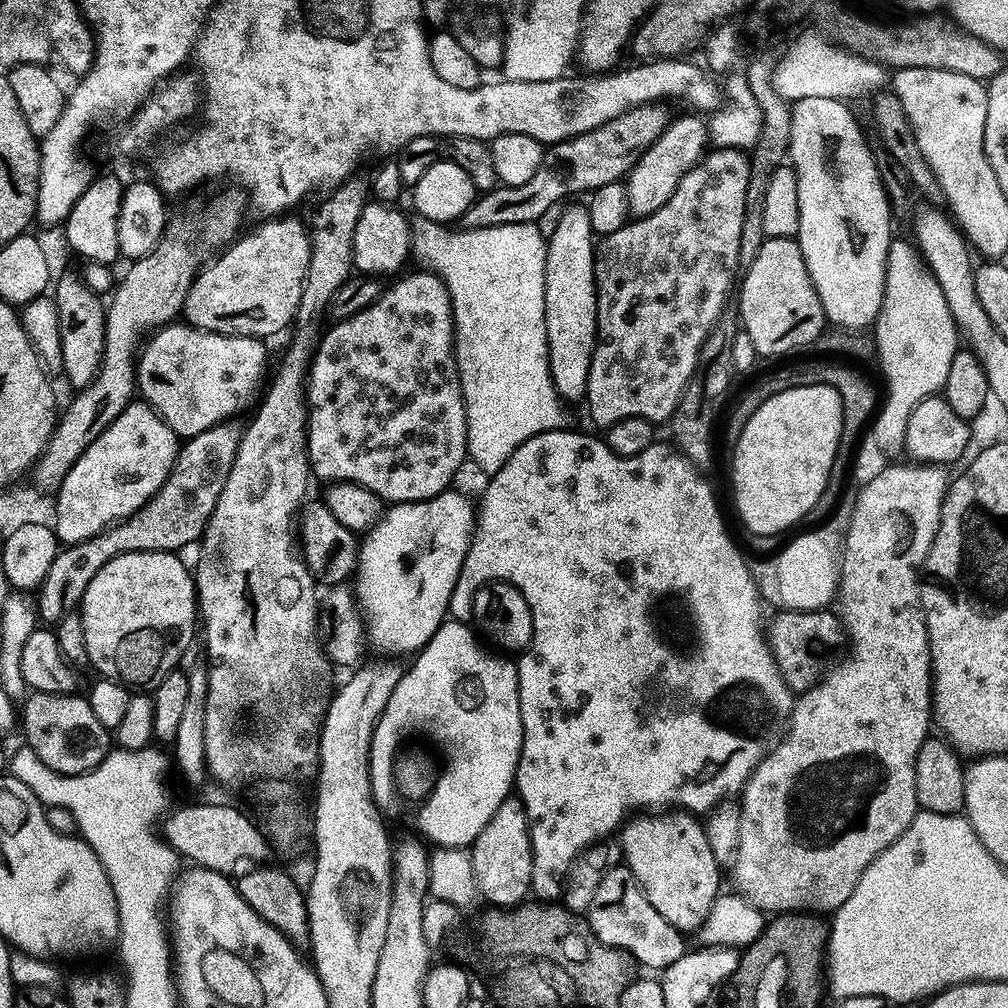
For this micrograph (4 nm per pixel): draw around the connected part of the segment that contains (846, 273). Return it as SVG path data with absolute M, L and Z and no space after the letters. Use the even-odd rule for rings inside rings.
M804 94L800 101L792 104L792 125L790 126L790 142L788 143L788 154L791 167L796 170L798 180L798 214L800 215L800 231L798 233L798 243L804 261L806 270L812 279L814 290L824 307L824 315L837 329L864 330L876 323L876 316L883 298L884 267L887 262L887 248L890 240L893 239L892 219L893 213L890 211L890 201L886 191L885 181L880 181L880 172L876 169L876 160L872 157L872 152L868 149L868 144L864 141L864 132L860 129L852 112L843 104L836 100L835 95L818 96L815 94Z

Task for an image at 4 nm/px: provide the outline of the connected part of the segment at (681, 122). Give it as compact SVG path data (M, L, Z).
M699 115L680 116L671 121L662 135L645 152L640 153L626 177L628 211L633 217L654 214L674 194L678 182L705 155L709 147L708 126Z

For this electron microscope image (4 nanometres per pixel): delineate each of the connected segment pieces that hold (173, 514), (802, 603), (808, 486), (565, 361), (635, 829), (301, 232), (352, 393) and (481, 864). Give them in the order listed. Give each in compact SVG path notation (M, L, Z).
M230 418L220 421L202 434L189 437L179 447L166 482L143 507L127 520L112 524L98 535L59 549L34 596L37 617L45 623L55 624L65 613L73 611L83 600L85 588L98 570L118 555L127 555L129 552L178 552L194 541L197 543L203 537L239 448L244 429L240 422L239 419Z
M841 499L831 515L823 521L825 524L821 528L794 537L789 544L787 541L771 554L748 560L748 569L760 591L761 601L768 603L769 600L773 609L789 612L824 610L831 605L828 604L831 600L833 603L840 587L840 558L844 535L848 533L848 520L852 516L852 506L851 499Z
M804 382L801 388L788 388L774 393L766 402L762 402L762 406L758 406L758 410L752 412L752 417L746 422L746 426L742 430L742 434L734 442L736 448L736 457L732 460L732 488L736 491L736 508L740 511L740 516L744 519L744 524L749 528L749 533L757 536L775 536L784 534L791 524L796 524L805 515L811 513L812 507L818 502L818 498L822 494L822 490L828 485L828 475L832 469L832 463L836 457L838 450L838 442L842 434L842 398L828 384L819 382Z
M583 203L561 207L557 224L547 233L544 250L544 321L554 390L569 405L585 399L592 351L596 345L594 233Z
M687 810L663 814L636 814L619 829L623 863L642 886L650 906L681 934L695 933L704 925L720 888L722 868L707 841L705 825Z
M292 214L279 218L264 218L257 228L240 236L213 264L205 263L196 273L184 299L182 316L194 328L227 336L269 338L291 325L302 293L302 278L310 260L309 231L305 221L295 220Z
M416 270L413 276L401 275L393 288L385 287L375 301L353 316L337 319L333 328L319 337L312 353L306 381L307 395L307 435L308 461L311 475L323 482L345 480L351 484L360 484L366 490L378 494L389 505L413 504L415 500L429 500L445 491L463 466L468 456L468 435L466 434L466 410L462 398L462 386L456 369L454 351L454 329L452 326L452 303L448 291L437 276L427 270Z
M509 798L494 810L494 818L486 822L482 834L470 845L474 878L479 895L489 900L489 905L511 908L523 901L528 892L528 883L534 877L532 867L532 843L528 837L528 818L519 799Z

